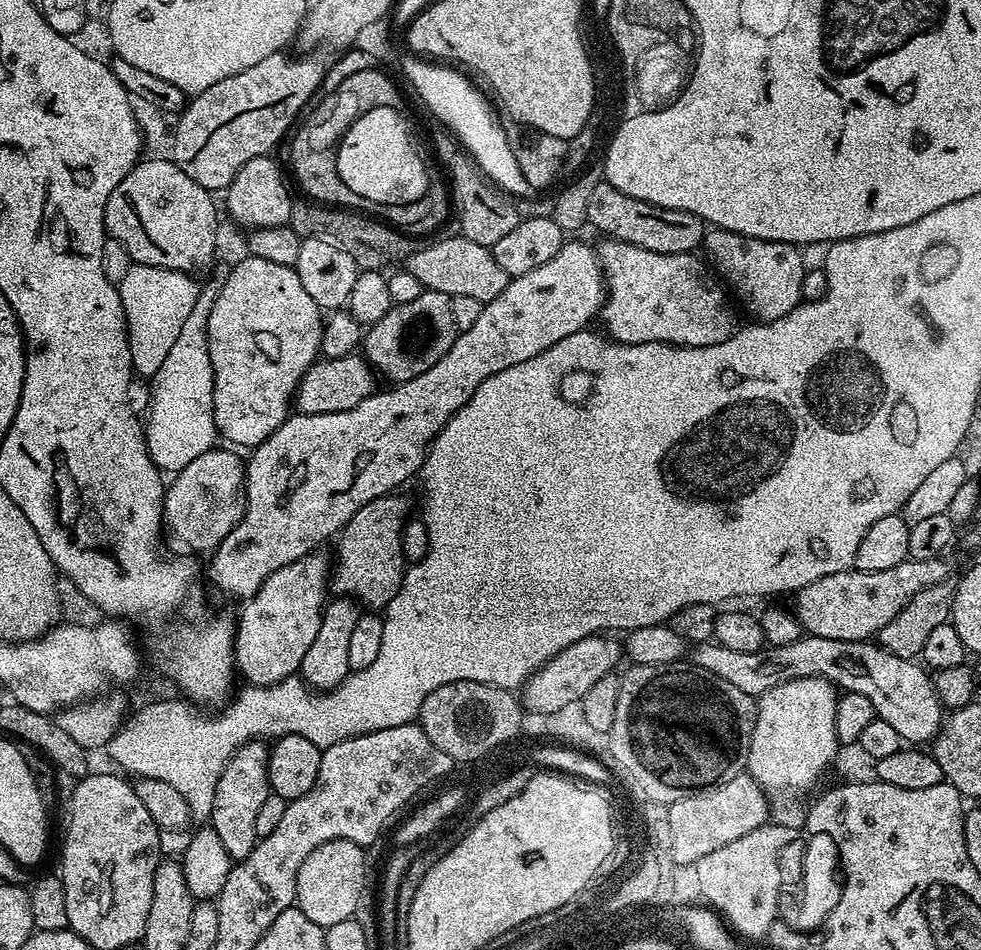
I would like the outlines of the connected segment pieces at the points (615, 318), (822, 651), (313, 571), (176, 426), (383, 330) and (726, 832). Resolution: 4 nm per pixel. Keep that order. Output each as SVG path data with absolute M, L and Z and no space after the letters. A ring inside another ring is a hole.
M607 238L599 242L606 295L598 320L604 323L608 339L620 344L658 342L701 348L714 346L737 331L736 316L728 305L729 293L699 255L654 254L654 250Z
M801 634L794 642L790 642L790 646L778 646L777 648L768 646L759 652L751 653L730 650L730 646L709 642L695 645L691 649L690 660L696 667L710 670L710 674L718 674L718 678L723 678L737 690L742 690L742 694L750 694L753 698L759 698L766 690L770 690L782 682L821 676L822 679L836 685L837 689L862 694L864 697L870 698L878 719L888 723L900 735L901 741L912 746L924 746L934 739L940 732L940 725L946 715L946 709L938 698L929 673L915 659L907 656L895 656L894 653L880 647L879 643L868 640L839 641L838 639Z
M319 551L309 556L298 558L278 570L274 570L265 578L264 584L253 596L243 601L240 621L235 621L236 630L236 667L235 671L245 676L249 685L258 688L269 688L271 684L282 682L300 671L302 658L306 658L306 650L314 646L314 638L318 638L318 626L322 626L326 595L330 588L330 560L320 556Z
M217 263L216 277L201 287L198 302L190 309L178 342L166 354L156 376L151 377L152 409L148 412L148 424L144 428L144 441L148 443L150 458L164 474L180 472L189 462L194 462L198 454L206 454L217 443L218 433L214 422L214 366L210 366L210 346L208 345L208 323L214 298L222 290L224 279L230 271L226 263Z
M426 290L418 294L414 302L393 304L389 312L382 314L382 318L378 318L378 322L371 324L365 331L362 341L364 359L393 385L406 382L410 378L418 378L418 374L426 374L426 370L430 370L430 366L434 366L434 362L438 362L438 358L442 358L442 354L446 354L446 350L450 350L450 346L454 346L456 341L458 331L451 313L451 302L451 296Z
M741 774L722 786L708 789L704 795L678 798L678 802L667 805L666 815L670 824L668 852L671 859L678 864L696 865L706 854L714 854L714 850L735 842L742 834L750 834L750 830L769 823L770 800L754 777Z

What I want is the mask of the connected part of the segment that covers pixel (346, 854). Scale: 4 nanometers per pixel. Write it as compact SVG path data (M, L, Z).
M331 840L314 850L296 875L296 902L295 907L310 918L319 928L325 929L334 926L334 922L353 919L357 915L356 907L360 904L360 899L364 896L364 852L365 849L359 844L349 840Z

